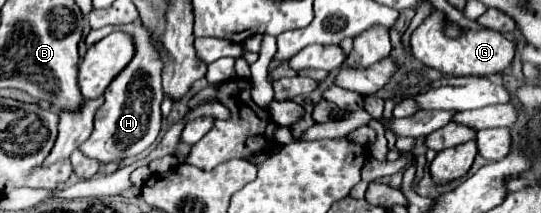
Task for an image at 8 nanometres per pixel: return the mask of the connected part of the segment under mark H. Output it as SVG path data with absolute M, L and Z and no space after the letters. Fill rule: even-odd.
M135 20L133 24L123 24L121 28L97 28L91 30L85 38L87 46L99 42L103 36L121 30L127 32L133 38L135 54L133 60L115 76L115 80L105 90L105 102L97 110L95 116L95 130L91 138L79 148L85 156L99 160L101 164L107 162L121 162L125 158L137 156L145 152L157 138L161 128L161 102L163 102L163 88L161 88L161 54L157 48L157 42L153 40L153 34L141 24L141 20Z

